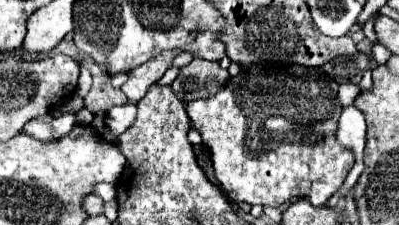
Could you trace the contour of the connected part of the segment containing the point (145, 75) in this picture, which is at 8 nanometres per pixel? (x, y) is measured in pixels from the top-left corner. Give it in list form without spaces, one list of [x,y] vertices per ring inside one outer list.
[[[162,53],[154,61],[146,63],[146,65],[140,65],[138,69],[132,69],[128,73],[126,85],[122,87],[122,91],[128,97],[128,103],[134,103],[136,105],[146,95],[148,87],[154,85],[164,75],[164,71],[170,67],[170,63],[172,63],[172,59],[176,55],[178,53]]]

